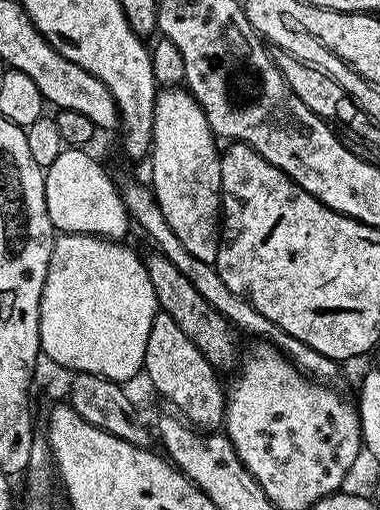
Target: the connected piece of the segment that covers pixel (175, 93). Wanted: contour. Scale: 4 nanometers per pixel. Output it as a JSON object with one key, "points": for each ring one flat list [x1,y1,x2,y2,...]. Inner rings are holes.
{"points":[[163,87,155,94,155,110,153,111,153,139,151,140,151,178,149,184,155,191,155,198,165,215,169,227,173,227,173,235,181,239,181,247,193,255,193,259,201,259,201,263,214,266,219,254,219,236,221,233,221,156,215,132,209,127,209,119,205,119,205,111,197,103,197,99,183,87]]}

